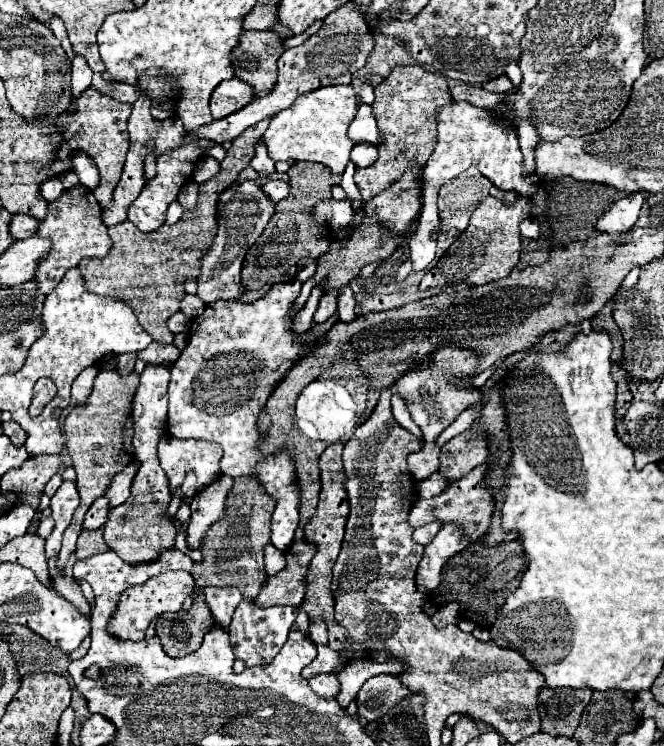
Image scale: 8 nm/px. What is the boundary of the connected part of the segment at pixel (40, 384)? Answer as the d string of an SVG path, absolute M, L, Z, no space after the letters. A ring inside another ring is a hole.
M42 378L36 382L36 388L34 388L34 400L30 404L30 416L40 416L44 406L56 396L56 386L52 380L48 378Z

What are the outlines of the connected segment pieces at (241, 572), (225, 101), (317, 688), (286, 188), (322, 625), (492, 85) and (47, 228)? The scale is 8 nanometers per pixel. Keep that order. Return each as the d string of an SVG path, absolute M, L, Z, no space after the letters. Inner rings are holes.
M236 478L232 492L226 500L226 518L216 522L204 538L204 560L194 564L192 576L196 586L234 586L244 598L254 600L268 580L264 568L264 548L270 544L270 518L274 512L274 500L260 488L254 478Z
M238 78L224 80L212 92L212 100L210 100L212 116L216 120L220 120L228 114L234 114L234 112L242 110L248 102L252 102L252 98L256 98L256 92L252 92L252 86L248 86L246 82L242 82Z
M320 674L310 678L308 682L310 682L310 688L322 698L332 698L340 692L340 682L336 674Z
M268 180L262 186L262 190L266 190L270 202L276 204L276 202L280 202L282 198L286 198L290 194L290 184L288 182L282 182L282 180Z
M312 618L308 632L314 644L328 644L328 624L324 618Z
M500 76L500 78L496 78L496 80L486 82L482 88L488 90L488 92L502 92L502 94L508 94L508 92L514 88L514 84L510 82L508 76Z
M74 186L66 190L66 194L62 194L60 200L48 204L48 214L40 224L38 236L52 240L54 246L48 258L40 262L34 276L42 294L50 294L56 288L56 284L64 278L64 274L70 268L76 268L82 258L104 258L108 254L112 240L108 238L108 228L102 222L100 212L102 208L98 206L92 190L84 186Z

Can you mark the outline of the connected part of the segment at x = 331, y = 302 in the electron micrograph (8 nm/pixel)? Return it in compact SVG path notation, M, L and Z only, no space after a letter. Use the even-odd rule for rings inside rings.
M326 292L324 296L322 296L322 300L320 300L320 306L318 306L318 310L316 310L316 314L314 314L314 322L316 324L322 324L322 322L326 322L334 312L336 312L336 302L338 302L338 294L340 292Z

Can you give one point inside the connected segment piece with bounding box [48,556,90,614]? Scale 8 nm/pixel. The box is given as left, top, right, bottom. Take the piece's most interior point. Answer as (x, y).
(69, 589)

